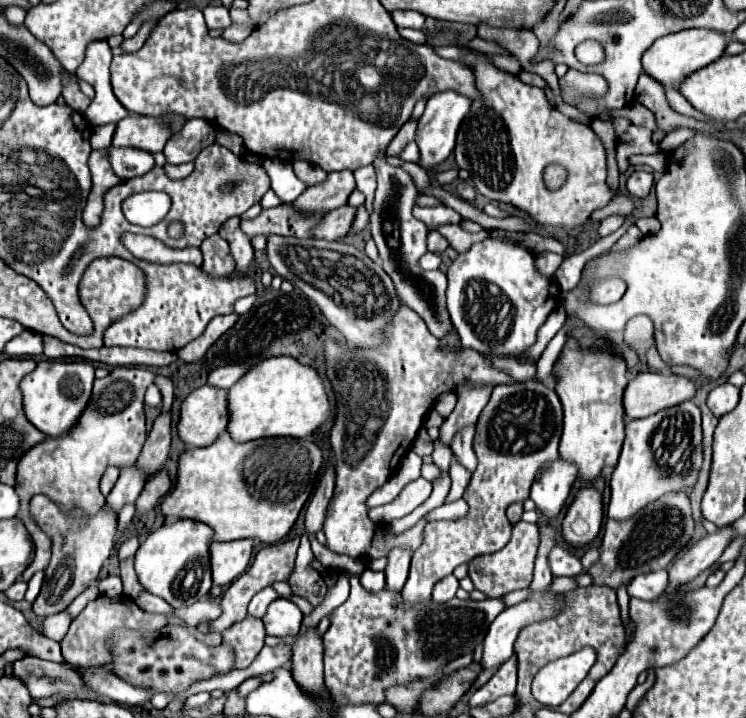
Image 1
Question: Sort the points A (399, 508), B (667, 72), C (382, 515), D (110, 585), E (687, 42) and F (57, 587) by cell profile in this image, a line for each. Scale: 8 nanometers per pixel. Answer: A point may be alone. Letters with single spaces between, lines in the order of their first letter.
A C
B E
D
F

